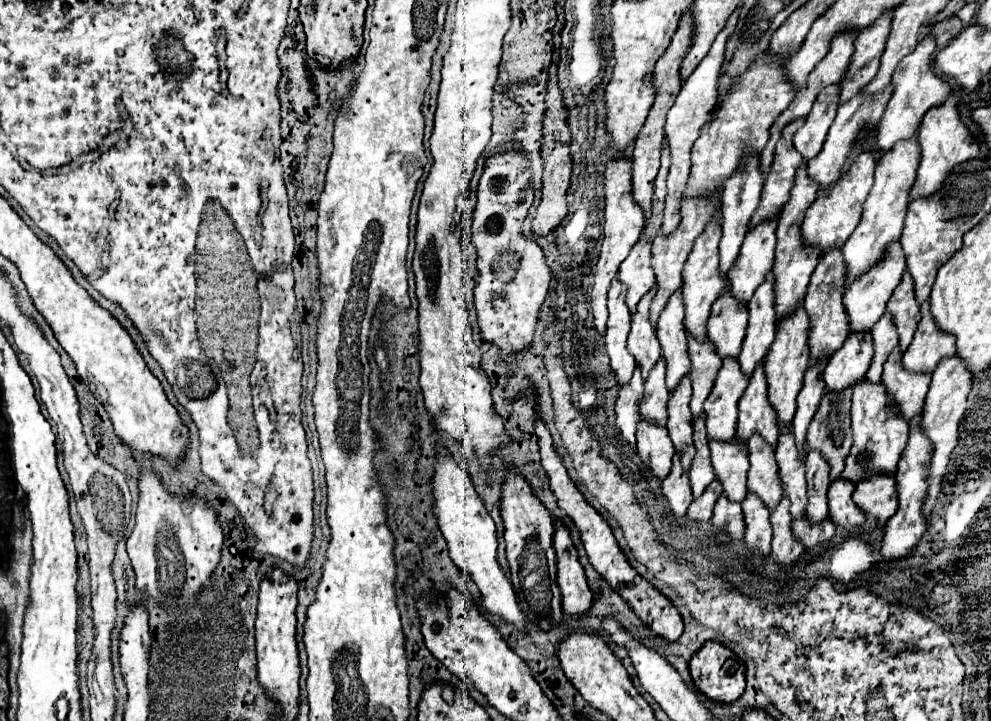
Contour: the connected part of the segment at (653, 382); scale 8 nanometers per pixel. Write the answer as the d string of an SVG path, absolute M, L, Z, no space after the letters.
M661 358L655 364L649 378L645 380L645 398L643 398L641 408L639 408L641 420L649 420L651 424L665 426L667 400L669 400L669 390L665 386L665 360Z

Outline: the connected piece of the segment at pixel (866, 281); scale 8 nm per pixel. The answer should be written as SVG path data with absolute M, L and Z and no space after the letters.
M895 242L895 244L889 246L887 254L869 272L865 272L859 280L855 280L849 286L849 292L845 292L843 304L845 304L847 318L849 318L849 330L851 330L851 334L871 332L873 324L877 324L877 320L881 320L881 316L885 314L887 300L889 300L891 292L897 288L903 272L905 272L905 256L903 256L903 250L901 250L899 242Z

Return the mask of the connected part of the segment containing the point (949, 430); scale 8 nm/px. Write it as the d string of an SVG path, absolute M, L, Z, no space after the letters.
M945 358L941 360L941 364L935 368L933 378L931 378L931 386L927 392L927 400L925 400L925 408L921 414L921 432L931 440L933 444L933 452L931 452L931 460L929 460L929 476L927 476L927 496L923 500L923 516L929 522L931 512L937 504L937 496L941 492L941 480L943 474L947 470L949 464L949 456L953 452L953 448L957 446L957 430L959 430L959 422L965 414L965 402L967 402L967 394L971 392L971 376L969 370L965 368L965 364L957 358Z

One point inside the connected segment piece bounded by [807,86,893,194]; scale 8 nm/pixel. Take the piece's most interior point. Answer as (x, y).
(861, 112)

